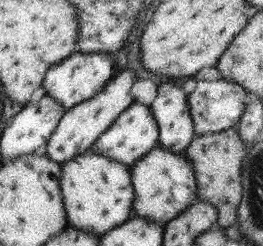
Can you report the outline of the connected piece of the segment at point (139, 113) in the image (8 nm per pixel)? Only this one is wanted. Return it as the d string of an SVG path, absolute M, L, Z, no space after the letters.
M133 102L125 110L122 110L117 118L113 119L107 130L97 137L91 148L93 148L94 153L99 153L102 157L131 166L147 151L156 147L157 141L158 126L154 121L150 108Z

